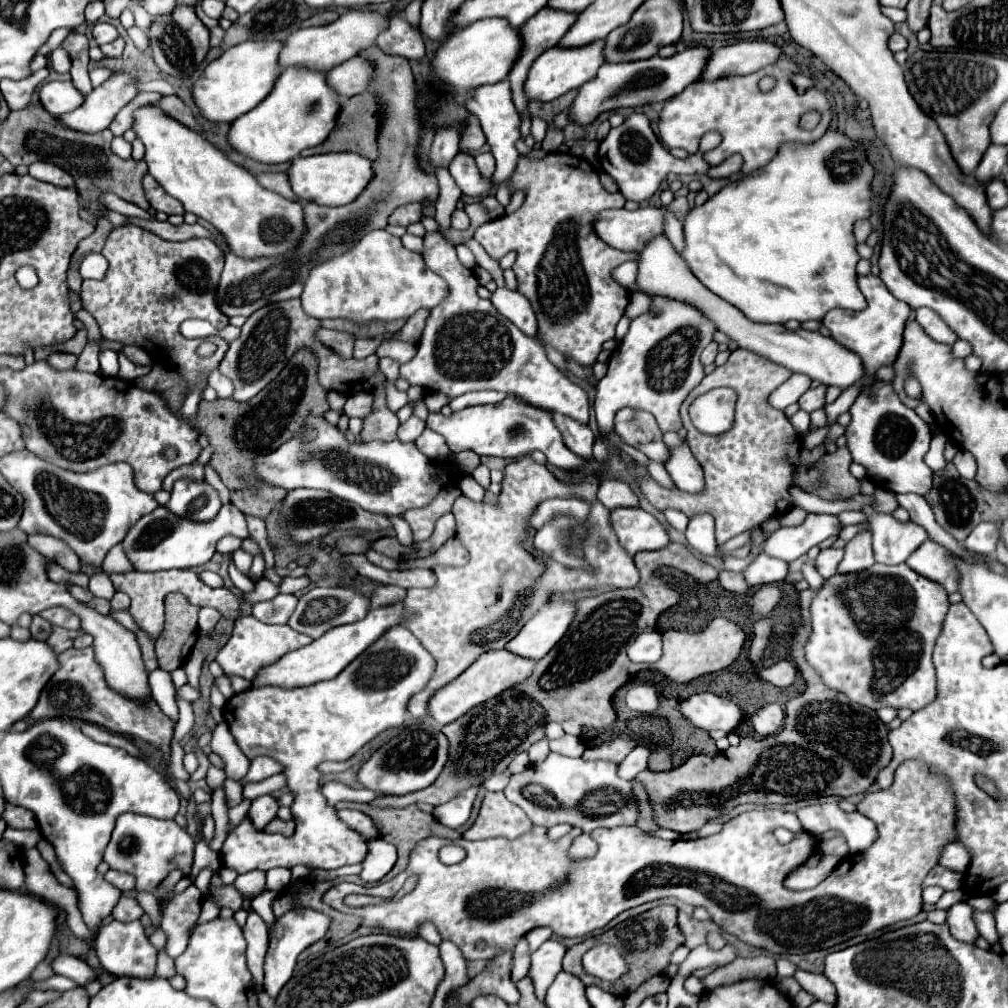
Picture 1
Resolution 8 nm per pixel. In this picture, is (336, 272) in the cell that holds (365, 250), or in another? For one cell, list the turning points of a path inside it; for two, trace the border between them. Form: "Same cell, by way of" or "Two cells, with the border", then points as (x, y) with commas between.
Same cell, by way of (349, 257)

